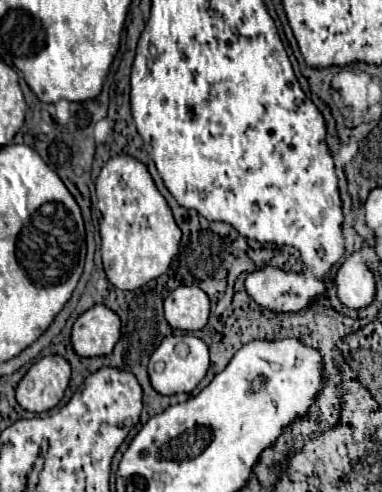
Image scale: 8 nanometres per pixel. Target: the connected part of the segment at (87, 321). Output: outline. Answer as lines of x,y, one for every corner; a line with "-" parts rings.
101,304
83,312
71,328
71,346
83,358
111,354
117,340
119,316

